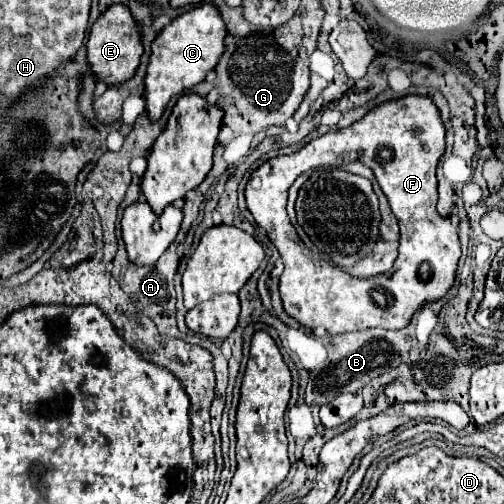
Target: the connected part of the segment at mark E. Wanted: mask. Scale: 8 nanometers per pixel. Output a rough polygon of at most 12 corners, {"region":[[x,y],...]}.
{"region":[[126,5],[90,27],[86,61],[98,81],[128,81],[144,49]]}

